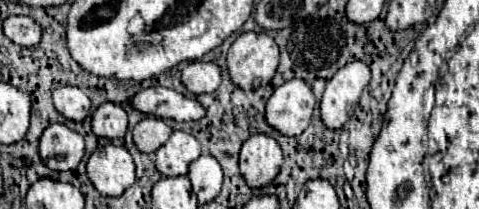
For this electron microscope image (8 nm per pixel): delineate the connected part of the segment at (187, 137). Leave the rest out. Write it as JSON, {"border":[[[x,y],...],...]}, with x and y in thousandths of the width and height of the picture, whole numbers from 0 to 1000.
{"border":[[[359,627],[347,694],[326,722],[326,809],[338,847],[388,837],[401,770],[418,751],[418,684],[405,646]]]}

